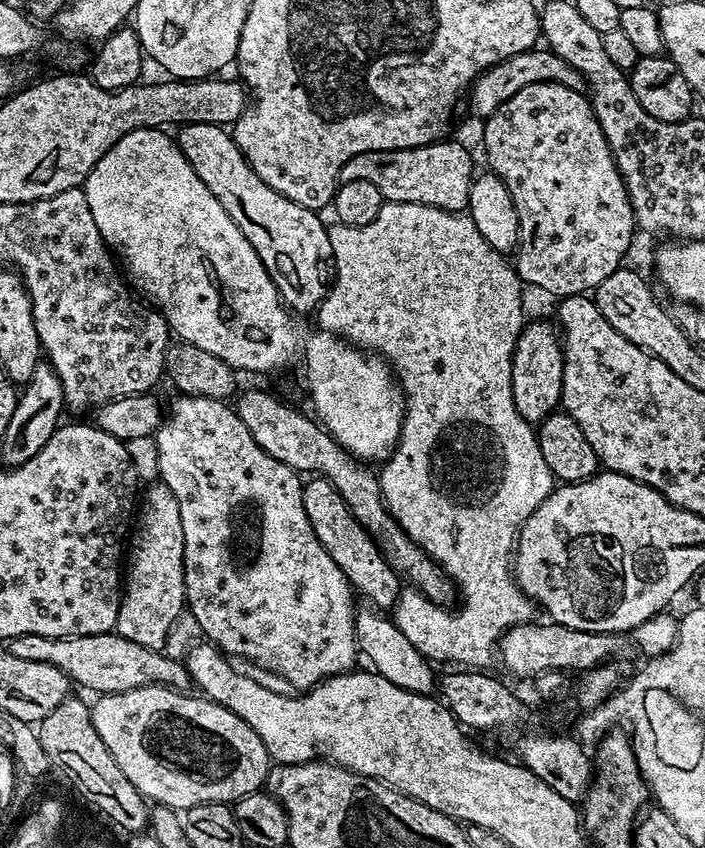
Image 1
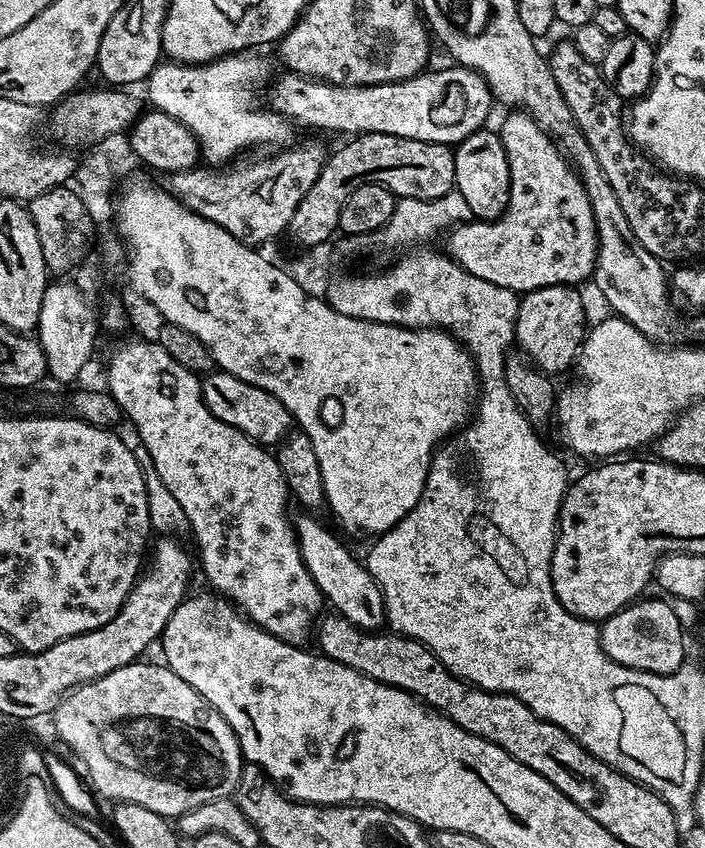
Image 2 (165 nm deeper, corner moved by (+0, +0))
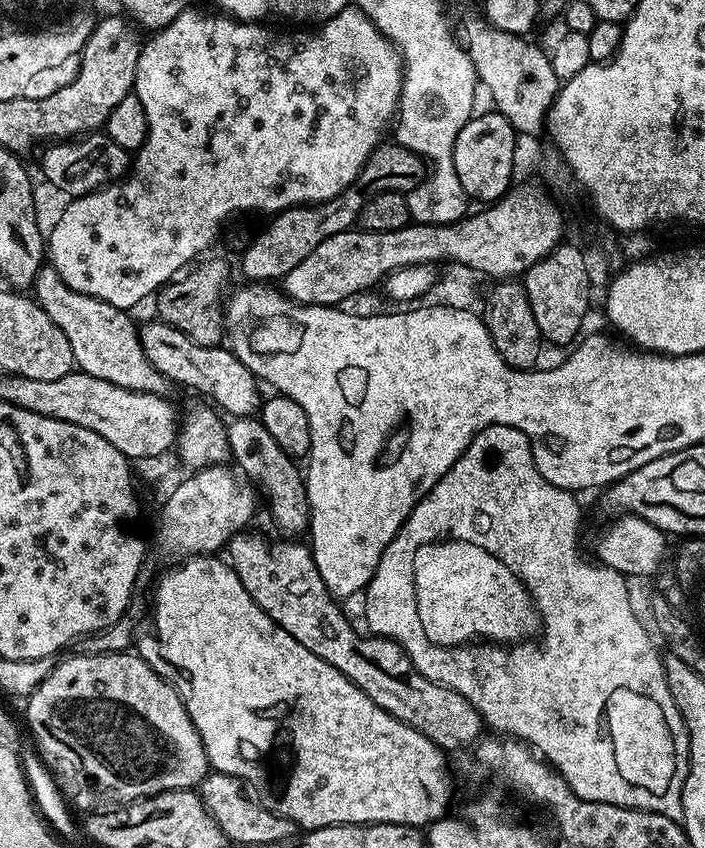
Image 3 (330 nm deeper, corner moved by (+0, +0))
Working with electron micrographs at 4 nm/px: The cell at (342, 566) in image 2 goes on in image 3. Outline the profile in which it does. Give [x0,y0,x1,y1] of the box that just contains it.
[227,415,310,538]

